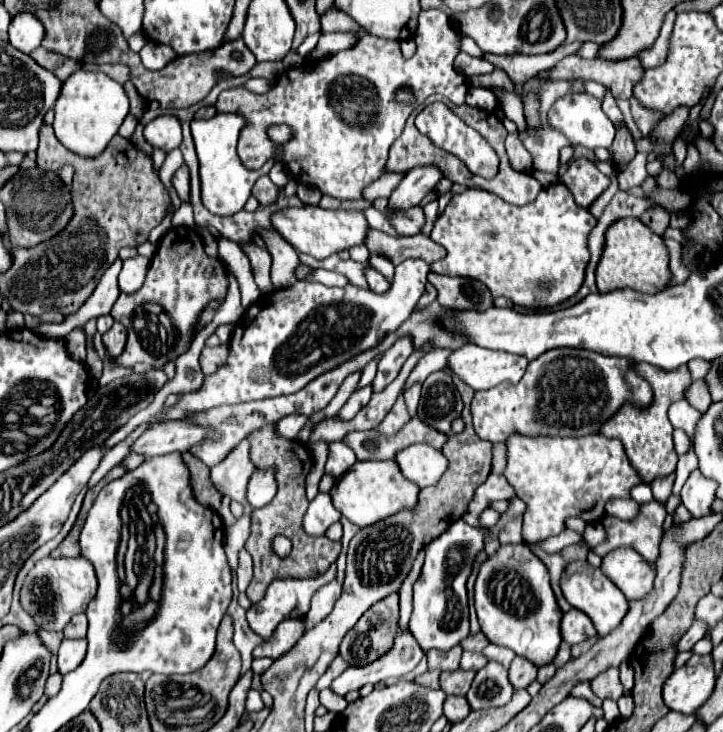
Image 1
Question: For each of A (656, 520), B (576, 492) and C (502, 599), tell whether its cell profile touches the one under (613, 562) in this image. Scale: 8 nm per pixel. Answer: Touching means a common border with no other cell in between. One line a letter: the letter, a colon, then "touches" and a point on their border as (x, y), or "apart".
A: touches (633, 549)
B: apart
C: apart

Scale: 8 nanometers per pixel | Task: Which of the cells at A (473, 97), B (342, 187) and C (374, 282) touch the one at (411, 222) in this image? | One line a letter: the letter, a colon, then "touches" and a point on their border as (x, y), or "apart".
A: apart
B: apart
C: apart

